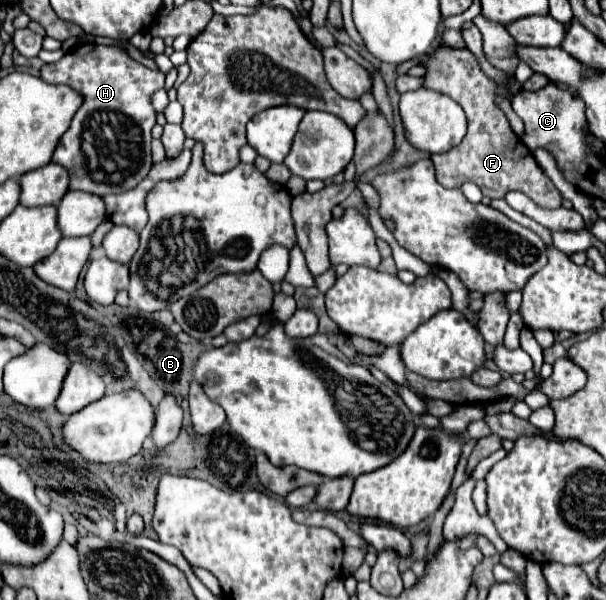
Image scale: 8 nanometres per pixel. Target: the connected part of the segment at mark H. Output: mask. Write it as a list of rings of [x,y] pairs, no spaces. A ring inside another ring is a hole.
[[[82,42],[72,52],[54,64],[44,64],[42,80],[50,84],[68,84],[70,88],[84,94],[84,106],[74,114],[72,126],[62,136],[52,156],[52,162],[64,166],[70,174],[70,190],[84,190],[98,196],[118,194],[132,190],[140,180],[146,178],[148,170],[152,168],[150,156],[150,130],[156,124],[156,110],[152,108],[152,94],[164,88],[164,74],[160,70],[150,70],[130,58],[124,50],[116,46],[102,46],[94,42]]]

